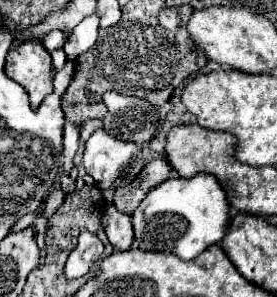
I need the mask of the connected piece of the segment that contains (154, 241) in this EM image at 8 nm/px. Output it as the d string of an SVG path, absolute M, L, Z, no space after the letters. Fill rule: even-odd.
M199 173L191 179L175 177L155 185L139 207L131 213L137 247L143 251L173 253L179 259L197 257L213 243L219 243L227 231L229 205L221 185L209 173Z

